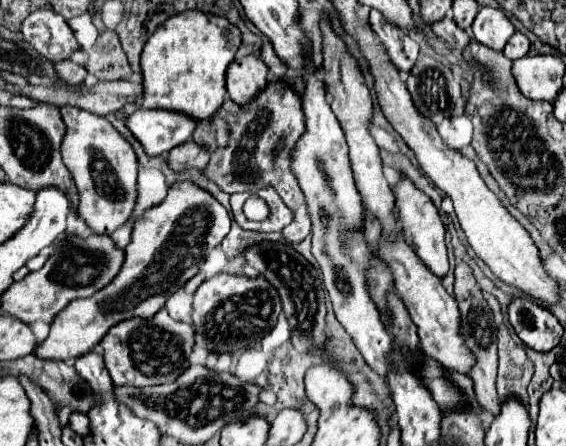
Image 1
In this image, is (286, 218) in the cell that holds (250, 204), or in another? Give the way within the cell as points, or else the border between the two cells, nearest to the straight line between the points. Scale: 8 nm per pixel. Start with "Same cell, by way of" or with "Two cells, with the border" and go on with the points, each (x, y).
Two cells, with the border (251, 221), (261, 222), (266, 220), (271, 215), (271, 210), (266, 201), (255, 194)

